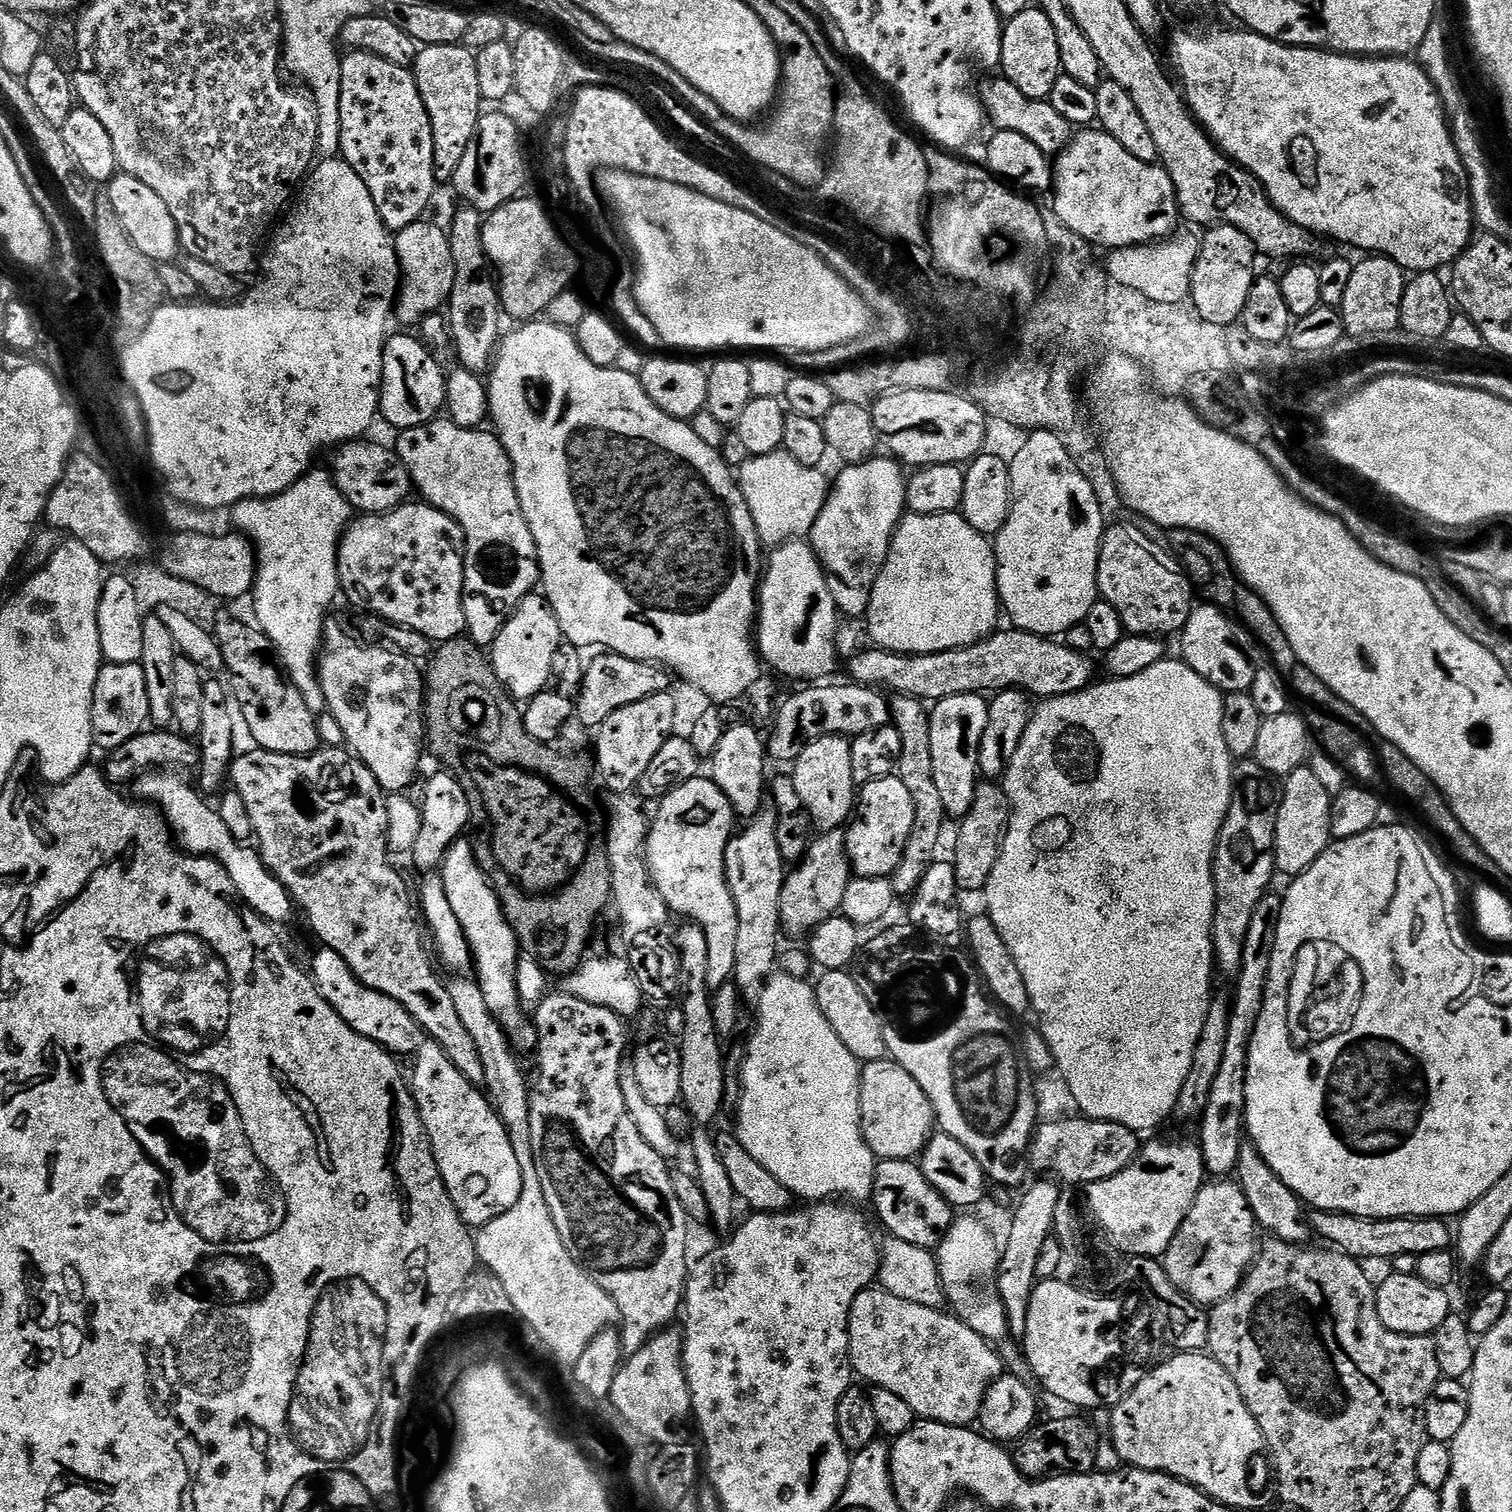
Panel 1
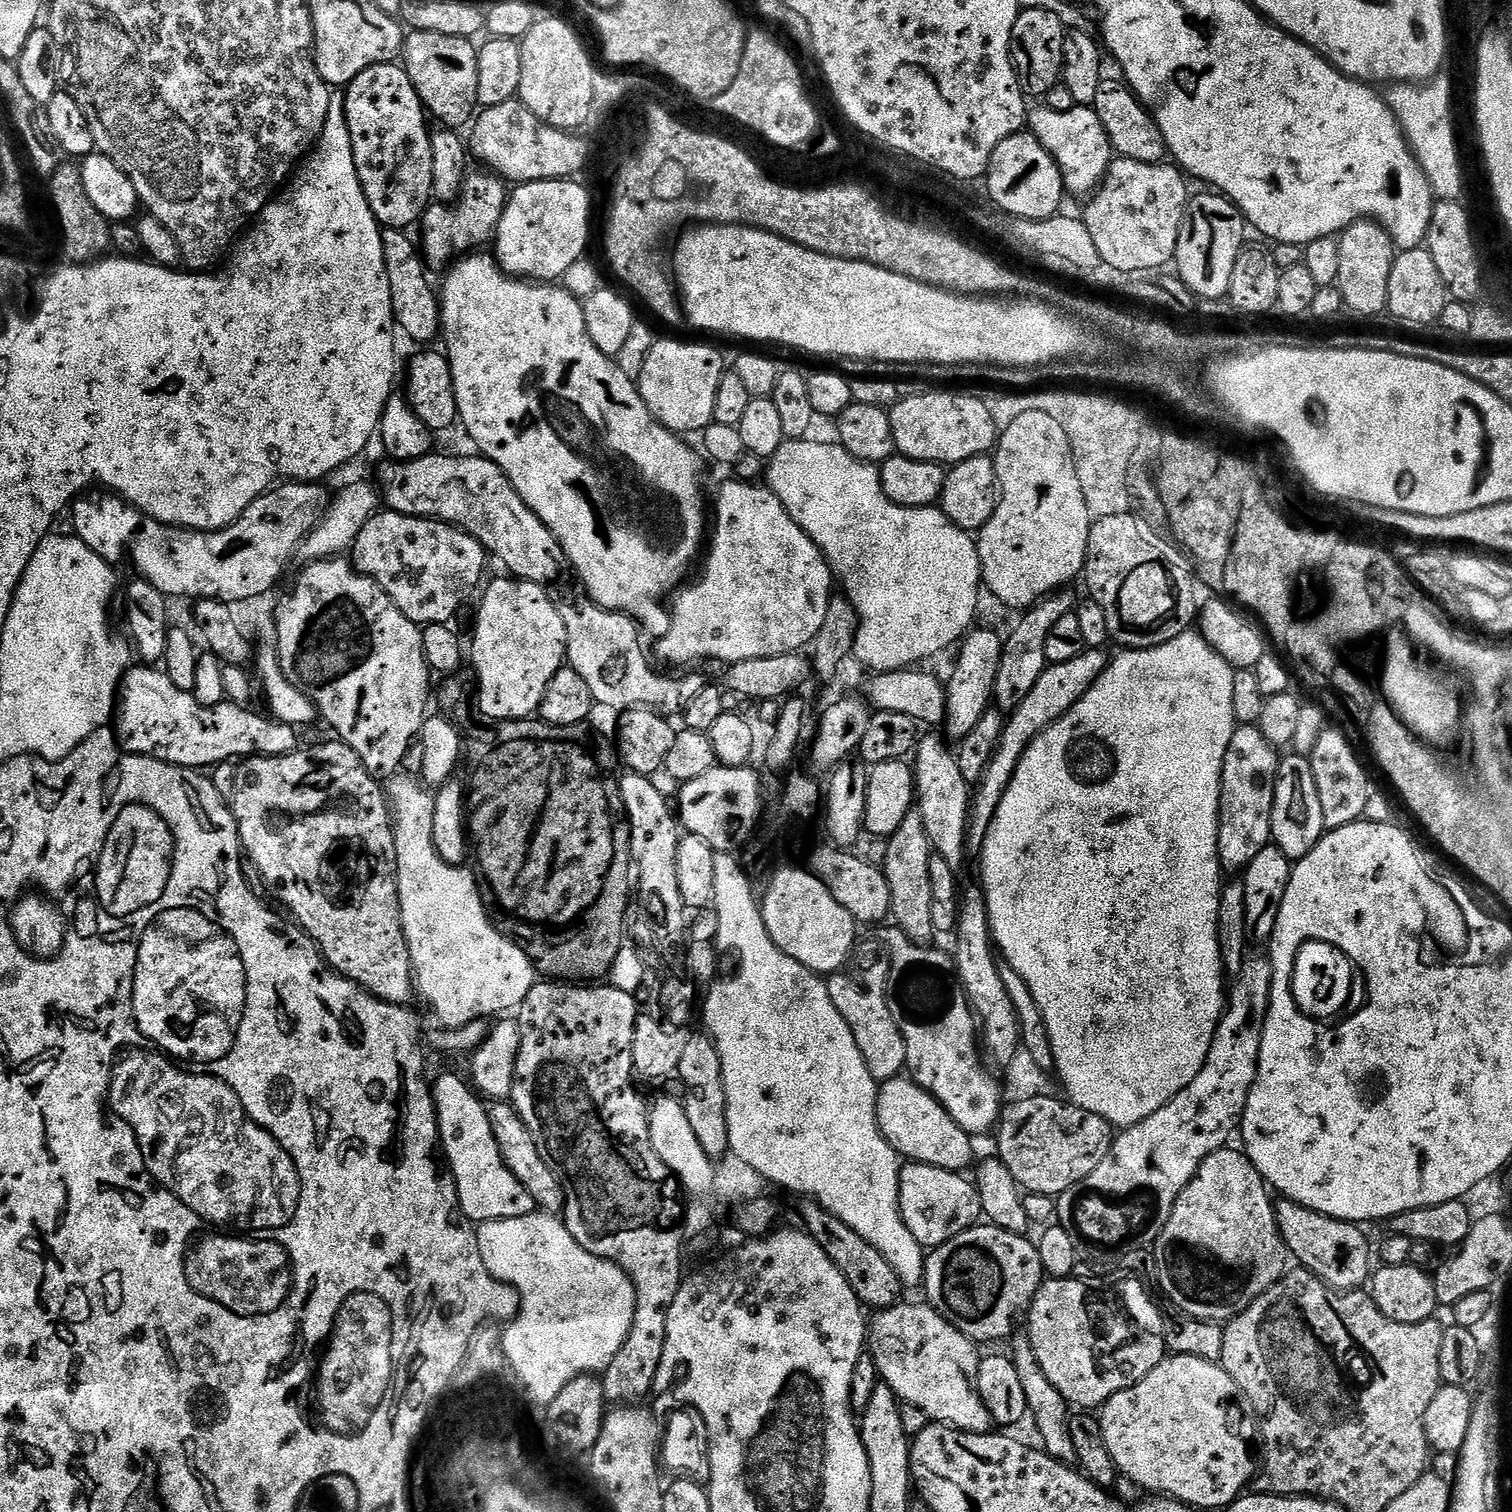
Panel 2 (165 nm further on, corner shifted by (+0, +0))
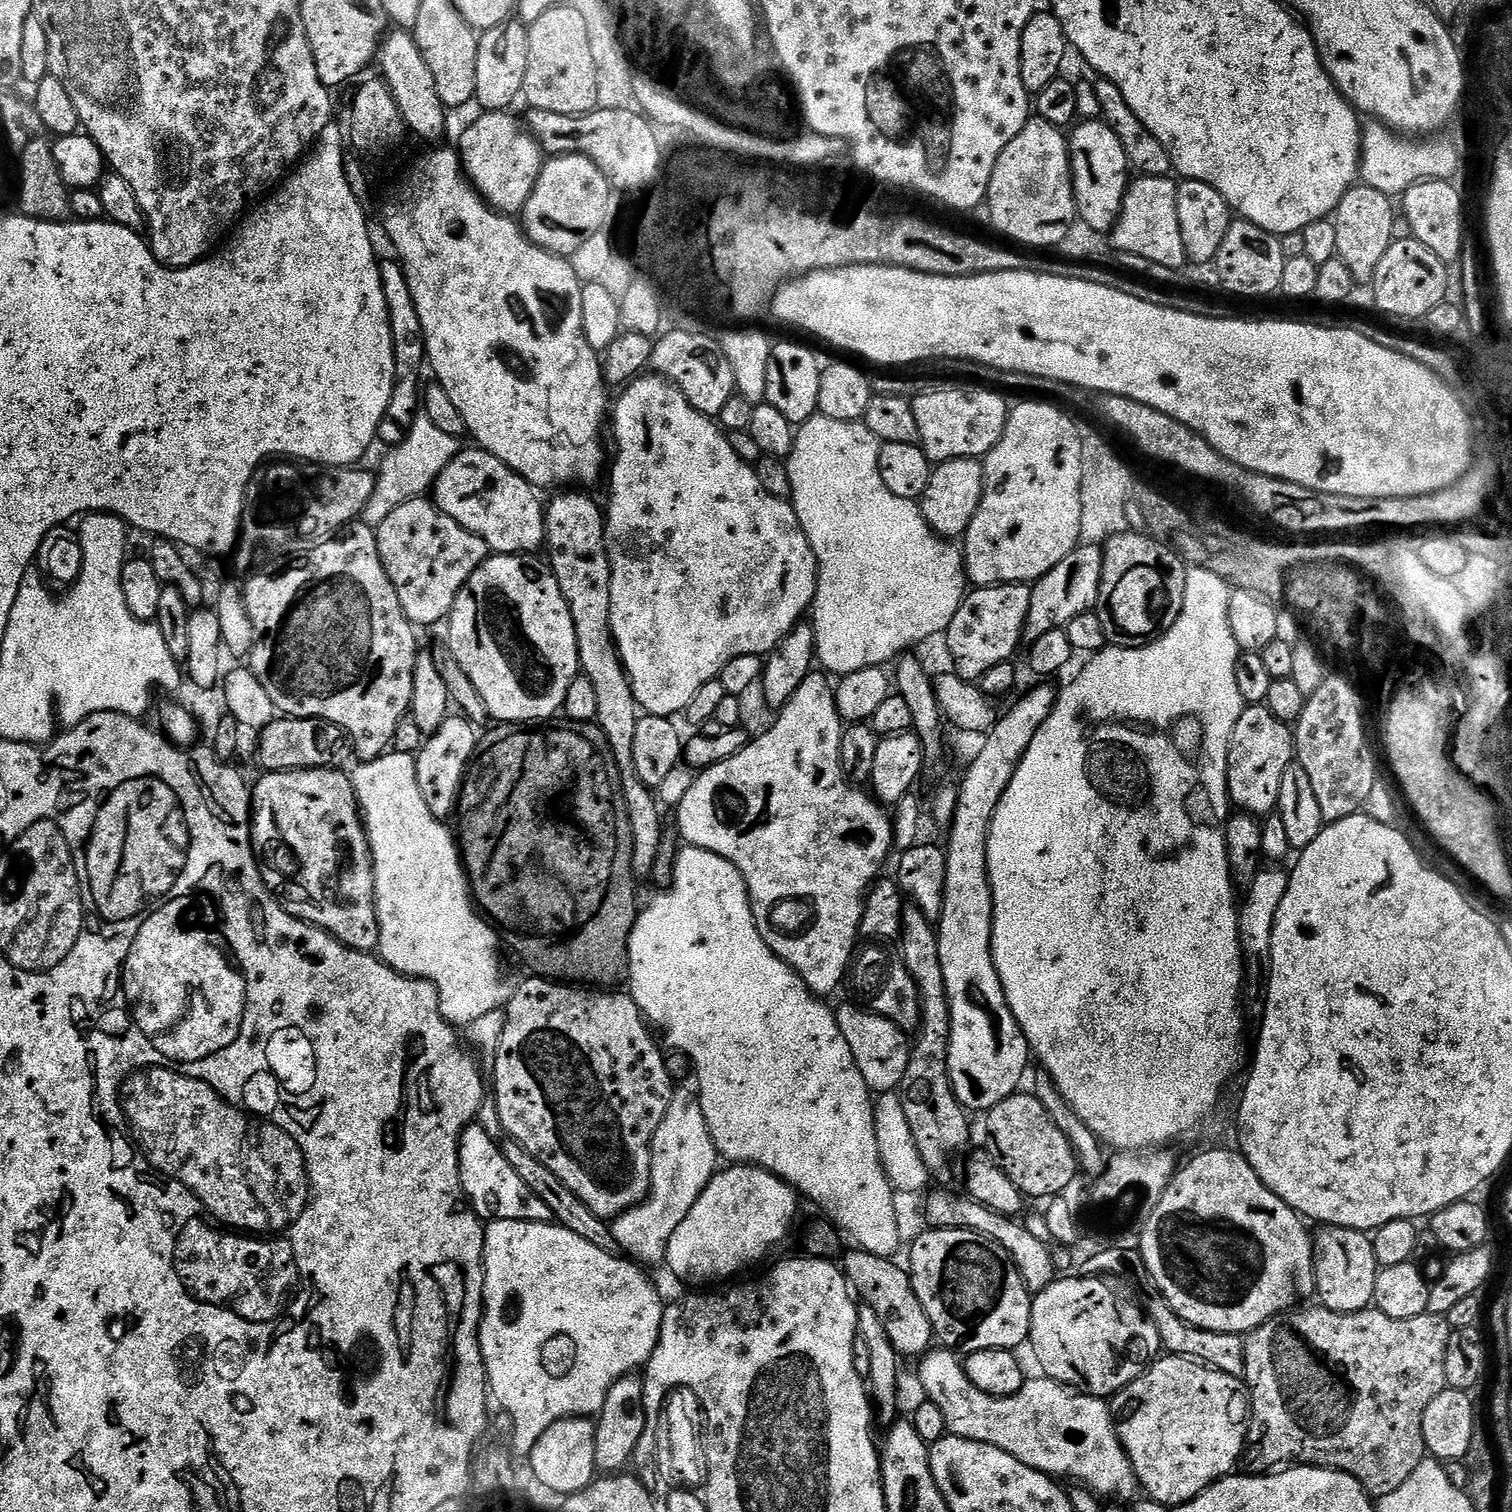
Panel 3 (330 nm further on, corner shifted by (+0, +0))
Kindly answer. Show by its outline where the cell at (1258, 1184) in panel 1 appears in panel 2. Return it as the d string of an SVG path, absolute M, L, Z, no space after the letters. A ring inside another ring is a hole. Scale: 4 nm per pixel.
M1287 1198L1277 1199L1275 1205L1278 1230L1282 1234L1284 1245L1288 1247L1291 1259L1299 1267L1313 1272L1323 1284L1337 1292L1355 1292L1369 1283L1370 1273L1374 1268L1374 1248L1368 1245L1368 1240L1360 1229L1363 1227L1347 1220L1318 1214Z

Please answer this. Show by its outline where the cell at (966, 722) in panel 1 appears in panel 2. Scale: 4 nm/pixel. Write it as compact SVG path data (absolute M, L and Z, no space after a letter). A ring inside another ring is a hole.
M977 627L965 635L959 645L960 657L952 668L952 677L946 680L948 701L946 702L946 729L960 742L978 726L982 714L986 714L994 700L996 675L1000 665L1002 640L999 640L988 628ZM977 631L977 632L976 632Z

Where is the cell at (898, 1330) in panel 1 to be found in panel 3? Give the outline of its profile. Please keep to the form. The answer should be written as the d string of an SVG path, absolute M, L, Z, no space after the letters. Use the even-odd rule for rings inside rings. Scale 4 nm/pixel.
M932 1350L919 1361L920 1384L924 1387L923 1395L942 1410L946 1417L946 1426L953 1436L970 1438L974 1442L986 1442L990 1446L998 1446L998 1450L1006 1450L1006 1454L1014 1454L1018 1462L1026 1462L1047 1476L1074 1480L1077 1485L1087 1488L1100 1498L1105 1496L1116 1502L1132 1502L1137 1499L1138 1485L1134 1466L1130 1466L1130 1458L1116 1433L1116 1424L1112 1419L1109 1405L1101 1397L1087 1396L1075 1388L1068 1388L1056 1380L1039 1378L1025 1379L1022 1390L1013 1396L991 1396L966 1378L961 1357L952 1350Z

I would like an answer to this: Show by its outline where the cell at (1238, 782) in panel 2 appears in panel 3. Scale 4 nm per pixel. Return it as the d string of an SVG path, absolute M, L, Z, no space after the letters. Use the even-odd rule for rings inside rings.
M1249 704L1230 734L1228 747L1228 799L1239 811L1263 818L1277 811L1282 774L1294 760L1294 732L1289 724L1274 718L1264 704Z

